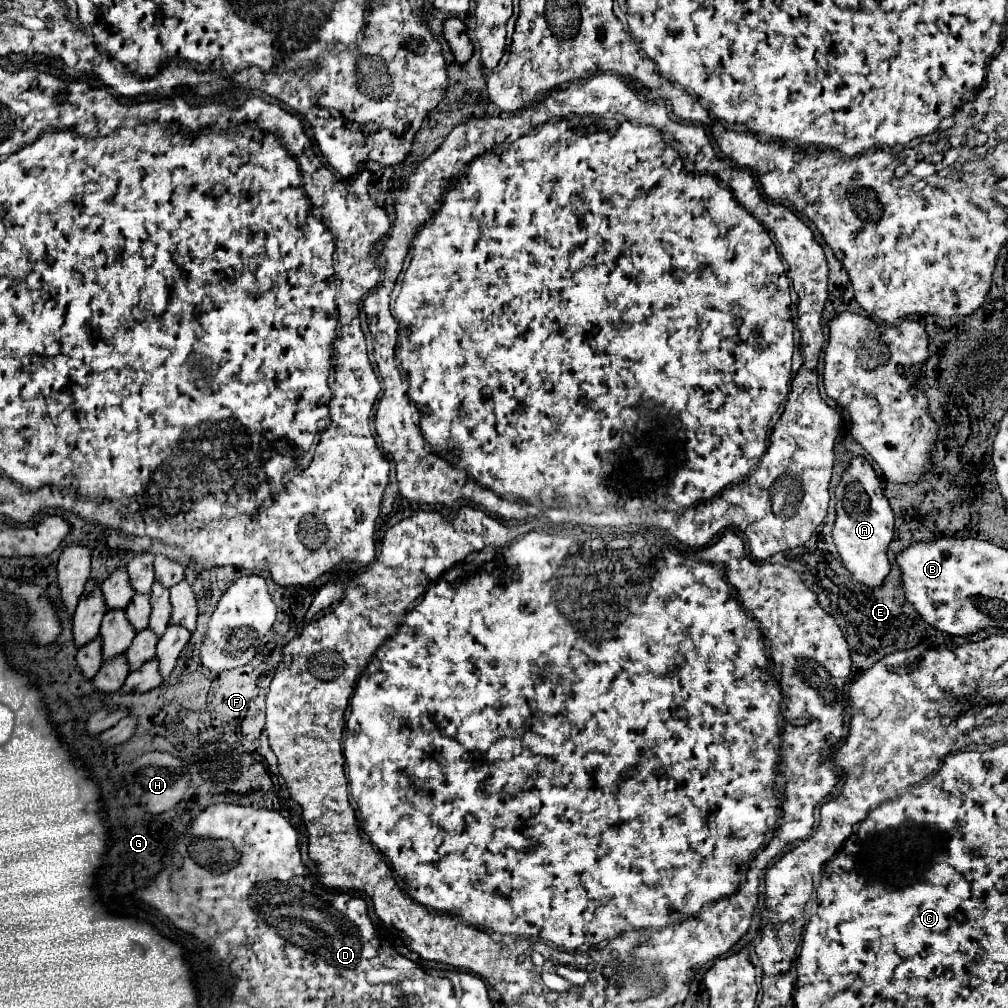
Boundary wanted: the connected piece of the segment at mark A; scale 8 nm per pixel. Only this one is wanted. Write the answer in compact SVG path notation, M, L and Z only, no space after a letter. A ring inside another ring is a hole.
M854 456L842 474L842 480L834 488L836 494L836 522L832 530L838 554L852 574L852 578L870 588L880 586L890 572L890 562L886 558L888 544L894 536L894 514L882 492L880 480L872 464L864 456Z

